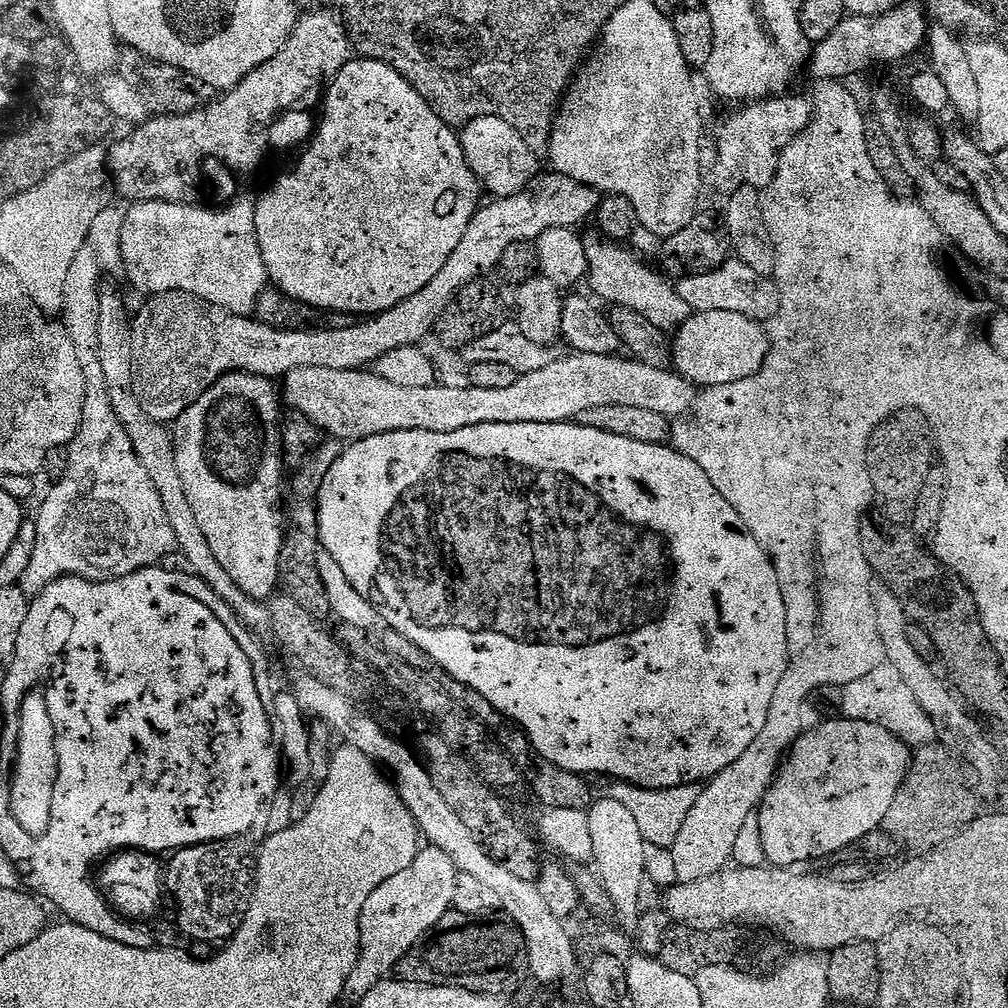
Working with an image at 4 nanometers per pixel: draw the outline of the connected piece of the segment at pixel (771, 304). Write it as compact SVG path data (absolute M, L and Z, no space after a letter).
M735 258L729 260L718 270L710 270L706 274L694 274L675 281L676 292L690 302L693 313L726 310L730 314L742 314L751 320L767 322L780 305L780 285L775 279L763 276L758 270L752 270L746 262Z

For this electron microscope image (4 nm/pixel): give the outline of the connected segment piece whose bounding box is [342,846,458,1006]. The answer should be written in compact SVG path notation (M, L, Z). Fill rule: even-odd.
M431 846L421 847L414 862L406 866L399 874L394 874L394 878L386 878L370 898L366 898L366 906L362 906L360 915L360 957L350 970L350 978L346 978L344 983L343 1003L354 1006L374 990L380 981L389 979L395 973L398 962L409 952L415 944L440 921L444 915L453 911L454 890L456 889L457 870L450 854L446 850L440 850Z

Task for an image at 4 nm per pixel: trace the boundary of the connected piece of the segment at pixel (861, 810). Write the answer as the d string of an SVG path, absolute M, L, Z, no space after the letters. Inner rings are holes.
M828 718L820 723L824 724L809 732L808 729L801 731L792 749L786 753L784 763L776 773L776 781L769 786L764 803L758 809L766 861L777 868L788 870L800 866L803 860L843 853L844 848L850 846L850 842L858 842L862 834L877 831L908 773L909 745L890 734L890 730L847 718Z

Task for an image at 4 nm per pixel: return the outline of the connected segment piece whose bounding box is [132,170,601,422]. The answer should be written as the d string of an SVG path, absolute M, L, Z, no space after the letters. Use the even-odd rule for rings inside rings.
M555 170L549 171L549 176L544 174L537 175L536 179L528 185L527 188L517 194L517 196L501 196L493 199L493 204L485 203L483 207L477 211L476 217L470 222L470 226L466 230L466 234L462 234L462 242L458 242L458 246L454 246L454 254L450 254L450 258L446 258L446 266L442 266L442 270L438 270L438 274L434 274L434 278L430 278L430 282L426 282L426 286L422 286L422 290L418 290L418 294L410 294L410 298L406 298L406 302L398 302L398 306L394 306L385 312L378 312L374 316L361 319L359 322L352 322L356 324L348 324L345 328L331 328L325 326L322 328L303 328L297 332L283 332L282 330L274 330L270 326L260 324L252 316L239 316L230 310L226 310L220 304L214 303L213 300L202 298L193 292L183 292L182 290L174 290L173 292L158 292L147 297L148 300L140 308L140 313L135 313L132 320L132 363L134 365L134 384L138 389L138 395L142 406L146 410L146 414L150 414L150 418L159 420L161 422L175 422L179 420L180 415L191 406L200 395L205 392L210 386L214 386L214 382L221 380L226 374L231 372L249 372L255 376L266 376L269 378L283 378L288 375L290 370L298 370L302 366L322 366L326 370L350 370L355 372L363 369L365 366L375 365L378 358L382 358L382 354L390 354L390 350L398 350L399 348L411 348L413 346L423 345L424 339L433 331L437 331L442 314L446 310L446 306L450 306L450 302L454 302L457 294L470 282L487 277L488 272L499 265L502 254L506 251L506 246L514 246L514 242L519 240L536 241L542 234L546 234L546 230L551 228L575 228L581 227L580 223L584 219L595 217L596 207L600 205L601 193L597 189L592 188L589 184L578 182L569 176L563 176L560 172Z

